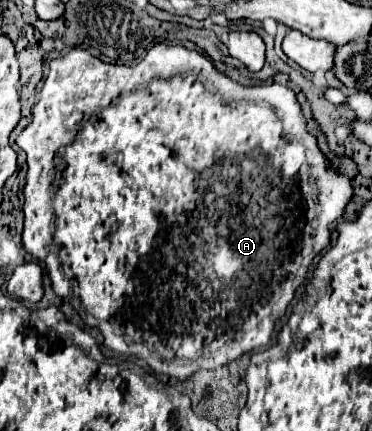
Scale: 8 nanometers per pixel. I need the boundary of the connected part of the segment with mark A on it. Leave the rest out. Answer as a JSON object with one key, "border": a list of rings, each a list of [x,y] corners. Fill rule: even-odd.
{"border":[[[156,43],[148,51],[148,55],[136,65],[104,63],[98,57],[92,57],[86,49],[72,47],[62,59],[50,61],[48,69],[50,71],[40,91],[40,99],[32,109],[32,121],[16,137],[16,145],[26,153],[26,163],[28,163],[26,185],[22,191],[24,193],[22,245],[26,253],[46,263],[44,271],[52,281],[54,293],[78,305],[83,319],[88,315],[90,319],[96,321],[96,327],[103,335],[107,349],[123,355],[128,354],[129,343],[136,345],[134,353],[144,357],[155,373],[174,377],[178,381],[186,381],[196,371],[222,367],[248,351],[266,347],[272,339],[276,321],[286,313],[286,307],[292,301],[298,285],[304,283],[310,263],[322,249],[330,245],[330,223],[334,223],[338,217],[344,215],[346,205],[352,201],[352,195],[354,195],[352,179],[346,173],[342,173],[338,167],[332,167],[332,163],[320,151],[318,139],[312,133],[308,133],[306,119],[304,119],[296,93],[278,83],[242,87],[228,75],[220,73],[214,67],[214,63],[206,59],[204,55],[200,55],[198,51],[190,51],[182,45],[164,45],[164,43]],[[30,141],[40,141],[40,145],[44,145],[44,151],[42,147],[32,147]],[[60,149],[64,149],[64,155],[62,155],[64,169],[62,169],[62,179],[58,181],[60,185],[56,187],[52,197],[50,187],[54,181],[54,165],[58,163],[56,159],[60,155],[56,151]],[[326,221],[328,221],[328,231],[318,233],[318,241],[314,247],[314,237],[316,237],[314,223],[326,223]],[[218,251],[220,251],[220,277],[216,273],[216,263],[214,263]]]}

